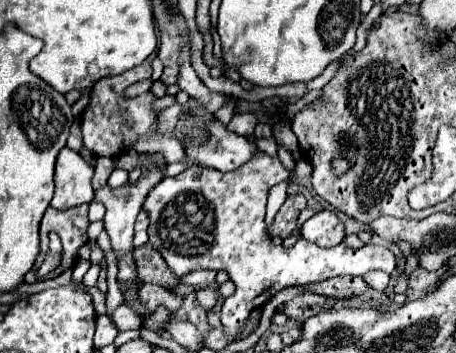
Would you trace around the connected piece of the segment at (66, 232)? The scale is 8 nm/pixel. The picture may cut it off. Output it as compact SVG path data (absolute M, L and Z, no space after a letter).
M88 204L74 206L68 210L56 210L50 206L42 218L42 224L40 224L40 238L42 238L40 256L38 256L34 268L26 274L26 282L34 284L34 282L42 280L42 278L38 278L36 272L42 266L44 256L48 254L48 234L50 232L56 232L62 238L64 252L62 252L62 264L54 272L50 272L46 278L60 276L64 270L72 268L78 262L78 248L84 246L88 240L88 236L86 236L88 224L90 224L88 222Z

